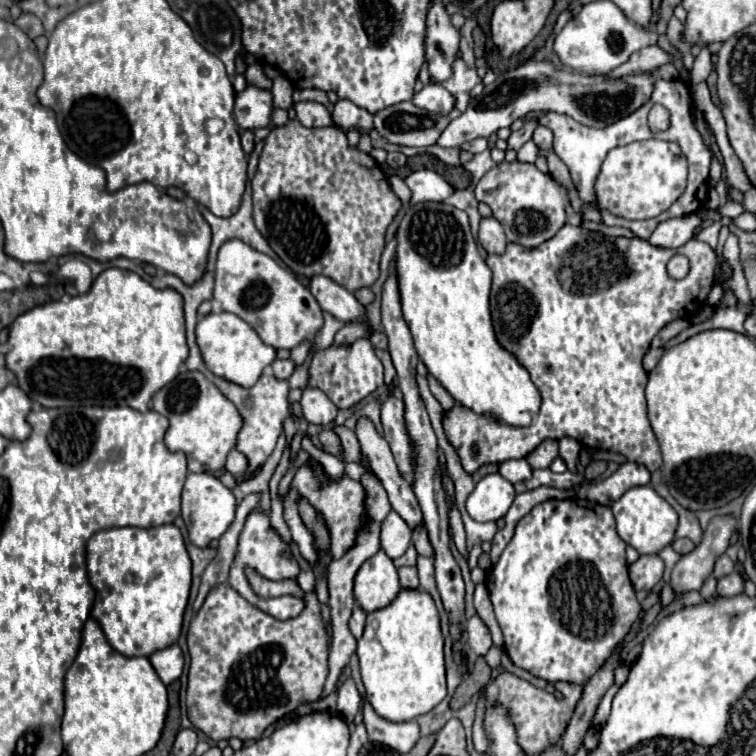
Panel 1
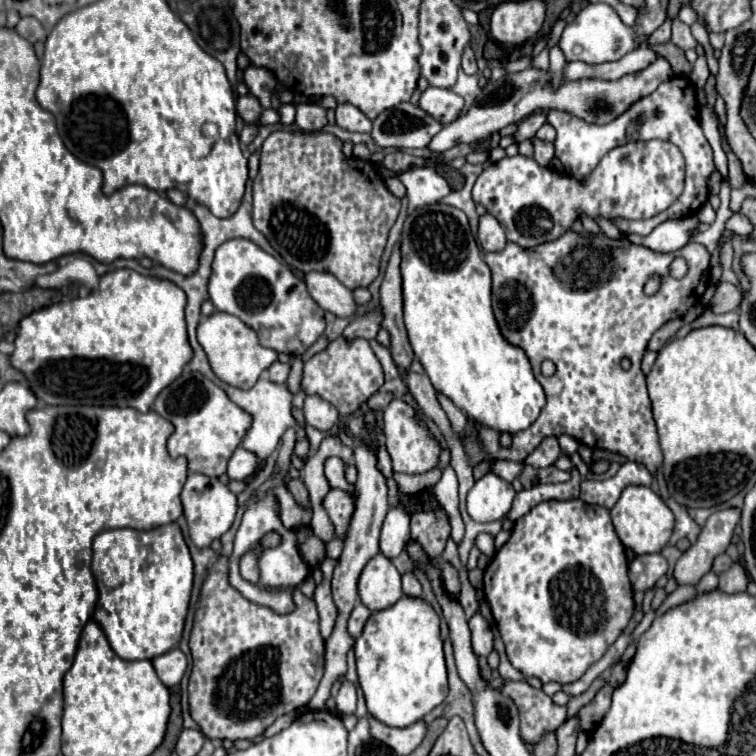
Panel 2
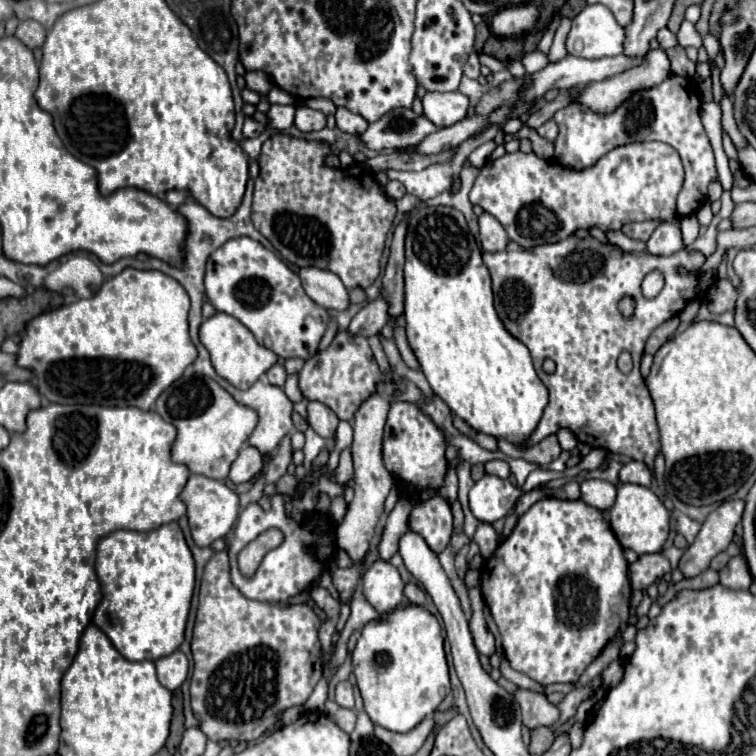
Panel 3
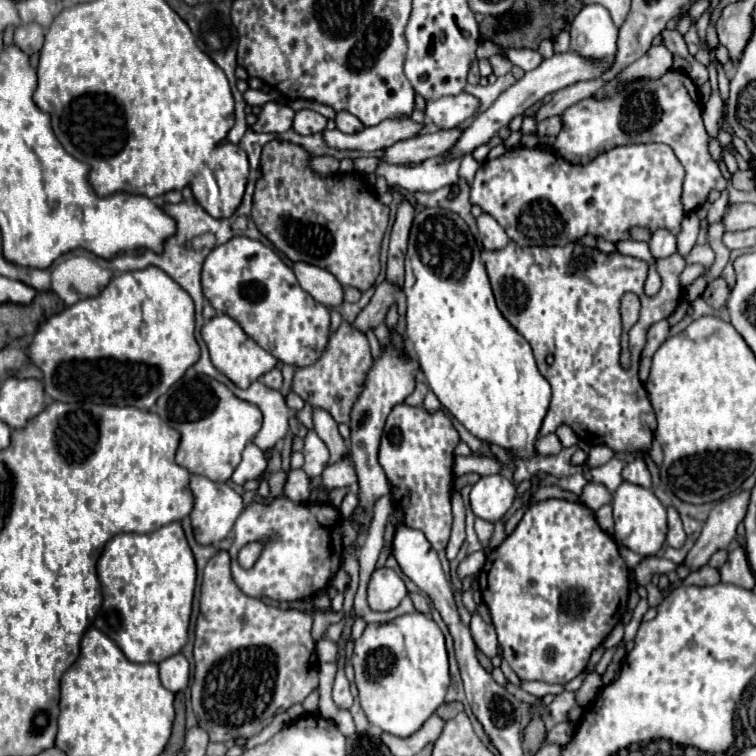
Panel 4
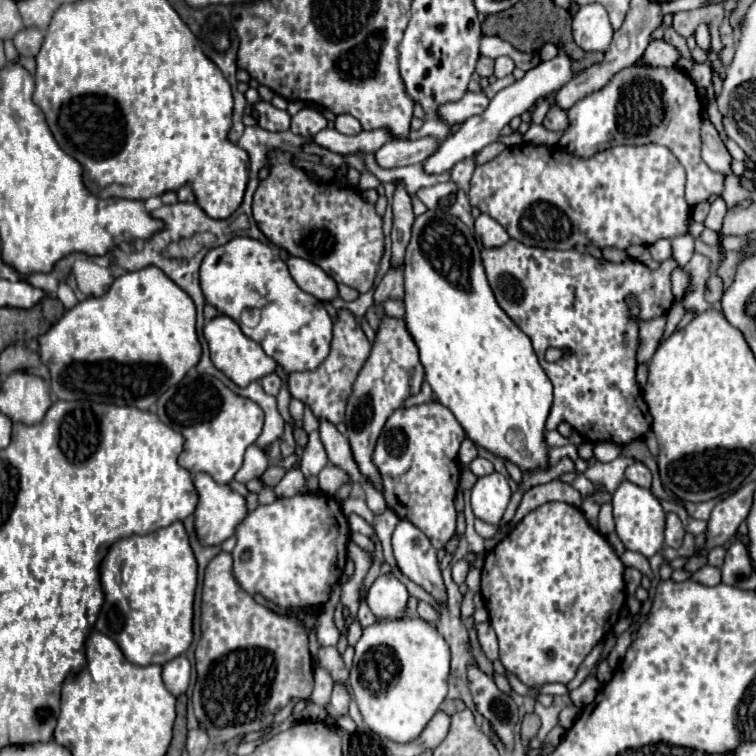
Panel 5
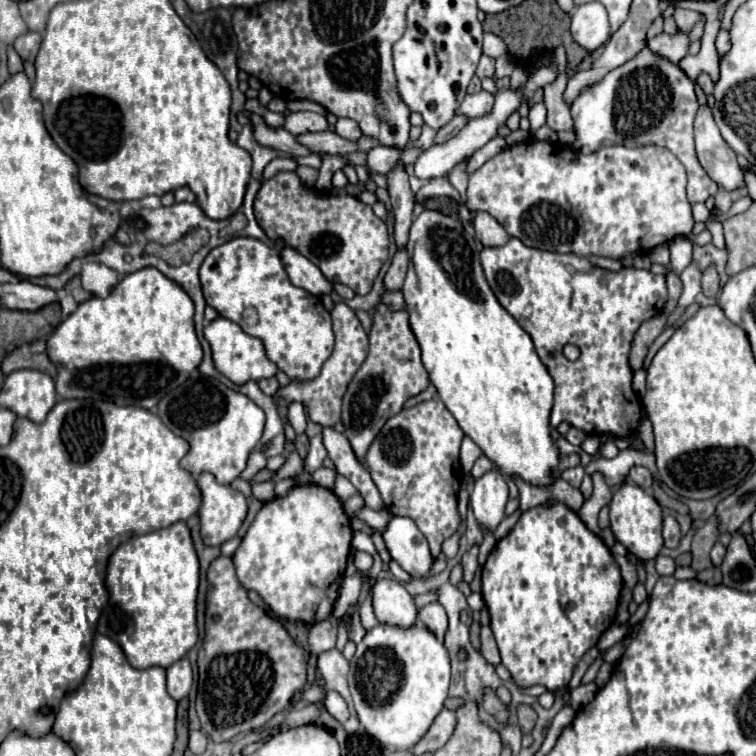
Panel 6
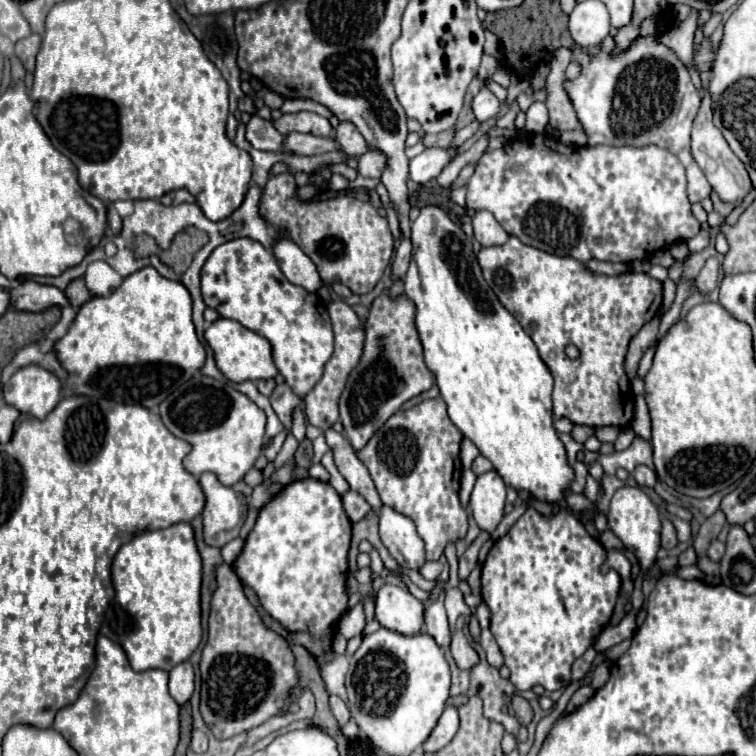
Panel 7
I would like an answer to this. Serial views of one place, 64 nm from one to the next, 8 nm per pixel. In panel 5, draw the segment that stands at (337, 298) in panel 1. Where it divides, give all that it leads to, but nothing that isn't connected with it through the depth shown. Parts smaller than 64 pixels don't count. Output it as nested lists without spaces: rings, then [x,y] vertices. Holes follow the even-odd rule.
[[[288,258],[286,264],[294,282],[320,302],[332,302],[338,296],[338,284],[320,266],[304,258]]]

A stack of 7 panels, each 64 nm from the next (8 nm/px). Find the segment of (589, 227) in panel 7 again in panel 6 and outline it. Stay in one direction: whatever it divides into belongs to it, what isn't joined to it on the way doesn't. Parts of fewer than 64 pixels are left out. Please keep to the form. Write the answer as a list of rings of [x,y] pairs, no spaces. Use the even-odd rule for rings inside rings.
[[[524,140],[520,144],[514,146],[506,146],[500,154],[496,154],[494,158],[490,158],[482,168],[478,168],[468,182],[468,198],[466,198],[466,208],[468,210],[482,210],[488,212],[490,216],[494,216],[510,236],[522,240],[526,246],[532,248],[540,248],[540,250],[550,250],[550,252],[572,252],[578,256],[590,256],[590,254],[598,254],[598,256],[608,256],[608,258],[620,258],[624,254],[634,254],[634,252],[648,252],[658,244],[666,244],[670,240],[674,240],[676,236],[690,236],[692,226],[694,226],[694,218],[692,218],[692,210],[690,210],[690,202],[686,198],[686,170],[680,164],[680,160],[668,152],[668,148],[662,146],[640,146],[640,148],[628,148],[628,146],[606,146],[600,148],[592,154],[582,154],[578,150],[572,150],[570,146],[558,144],[558,142],[540,142],[540,140]]]

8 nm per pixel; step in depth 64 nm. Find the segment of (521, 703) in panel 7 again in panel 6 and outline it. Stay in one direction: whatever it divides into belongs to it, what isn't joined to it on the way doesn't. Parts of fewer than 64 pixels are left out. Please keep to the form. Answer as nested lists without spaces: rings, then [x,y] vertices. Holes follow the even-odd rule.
[[[518,706],[518,724],[520,724],[520,728],[522,728],[522,732],[524,734],[530,734],[532,732],[532,728],[534,728],[534,724],[536,724],[536,712],[530,708],[530,706]]]

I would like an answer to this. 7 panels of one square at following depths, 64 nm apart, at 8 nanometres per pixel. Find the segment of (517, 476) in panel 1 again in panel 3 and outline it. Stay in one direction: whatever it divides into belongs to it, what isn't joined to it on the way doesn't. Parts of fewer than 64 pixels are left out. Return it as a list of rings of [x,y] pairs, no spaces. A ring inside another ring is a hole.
[[[490,460],[490,462],[486,462],[486,472],[494,474],[494,476],[500,476],[500,478],[508,478],[512,474],[508,462],[504,462],[504,460]]]

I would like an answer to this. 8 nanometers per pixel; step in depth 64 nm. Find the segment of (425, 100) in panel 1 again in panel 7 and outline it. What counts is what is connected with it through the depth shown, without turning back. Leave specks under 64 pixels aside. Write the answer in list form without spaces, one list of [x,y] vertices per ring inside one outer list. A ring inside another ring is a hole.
[[[482,88],[474,96],[474,100],[472,100],[470,106],[472,106],[472,112],[474,112],[474,116],[476,116],[478,122],[484,122],[488,118],[494,118],[498,114],[498,110],[500,110],[498,98],[488,88]]]

